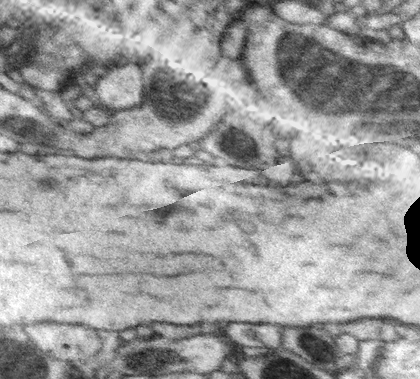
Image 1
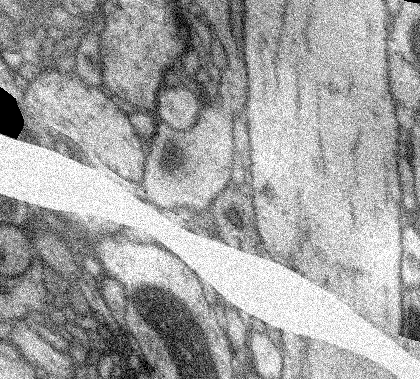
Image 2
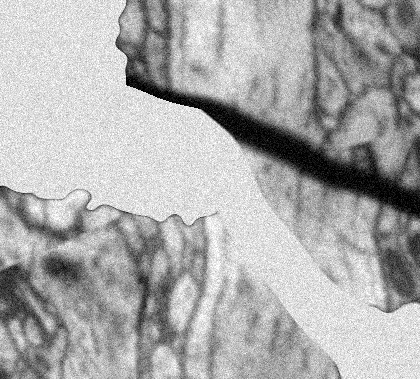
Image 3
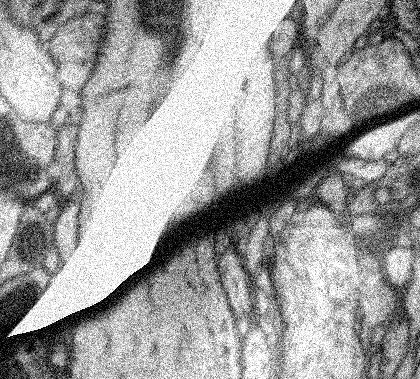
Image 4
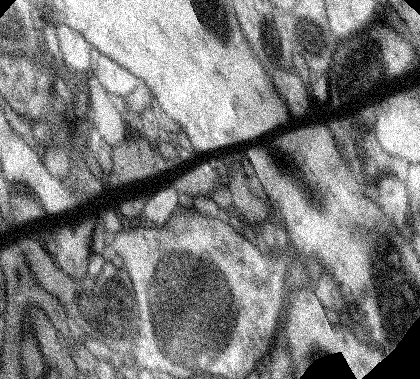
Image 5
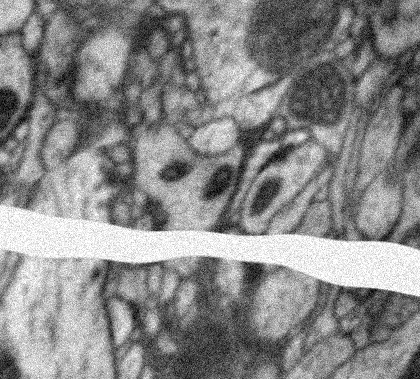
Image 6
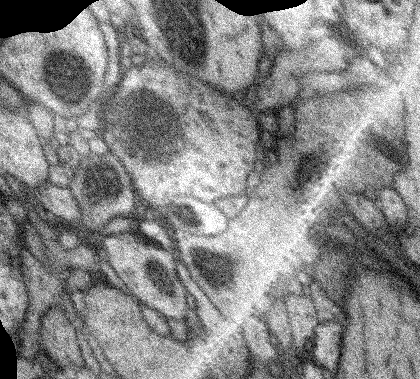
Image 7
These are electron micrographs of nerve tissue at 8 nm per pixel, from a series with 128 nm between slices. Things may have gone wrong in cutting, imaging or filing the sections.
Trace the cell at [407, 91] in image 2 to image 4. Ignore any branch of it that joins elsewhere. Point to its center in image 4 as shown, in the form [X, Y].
[77, 44]

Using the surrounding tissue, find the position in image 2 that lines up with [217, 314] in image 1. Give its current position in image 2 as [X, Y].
[392, 228]

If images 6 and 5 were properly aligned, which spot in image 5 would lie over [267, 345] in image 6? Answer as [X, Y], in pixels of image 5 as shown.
[9, 174]

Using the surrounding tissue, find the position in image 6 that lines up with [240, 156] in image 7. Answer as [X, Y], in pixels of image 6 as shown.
[198, 63]

